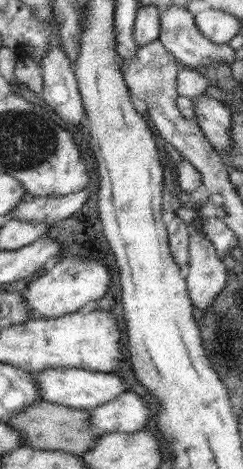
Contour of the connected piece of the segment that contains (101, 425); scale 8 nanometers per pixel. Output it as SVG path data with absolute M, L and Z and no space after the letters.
M126 391L118 398L88 409L90 423L100 435L113 432L136 432L145 429L152 419L150 404L136 392Z

